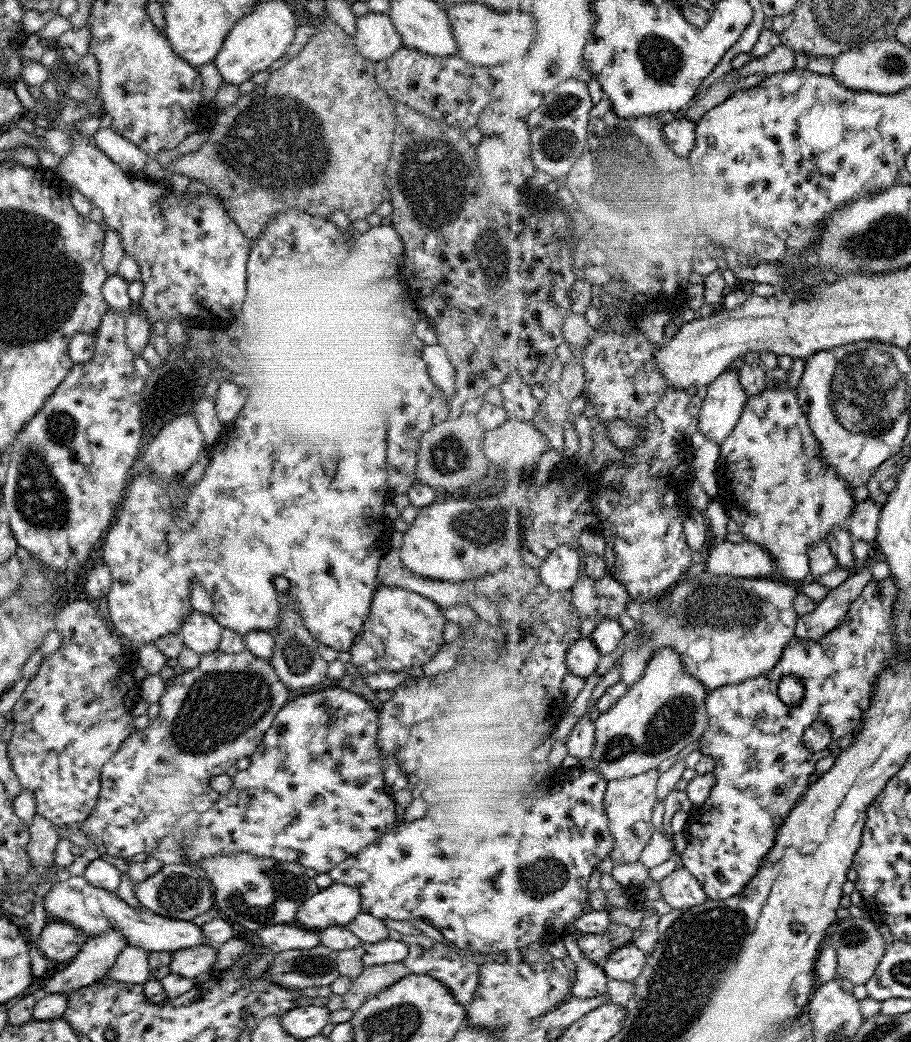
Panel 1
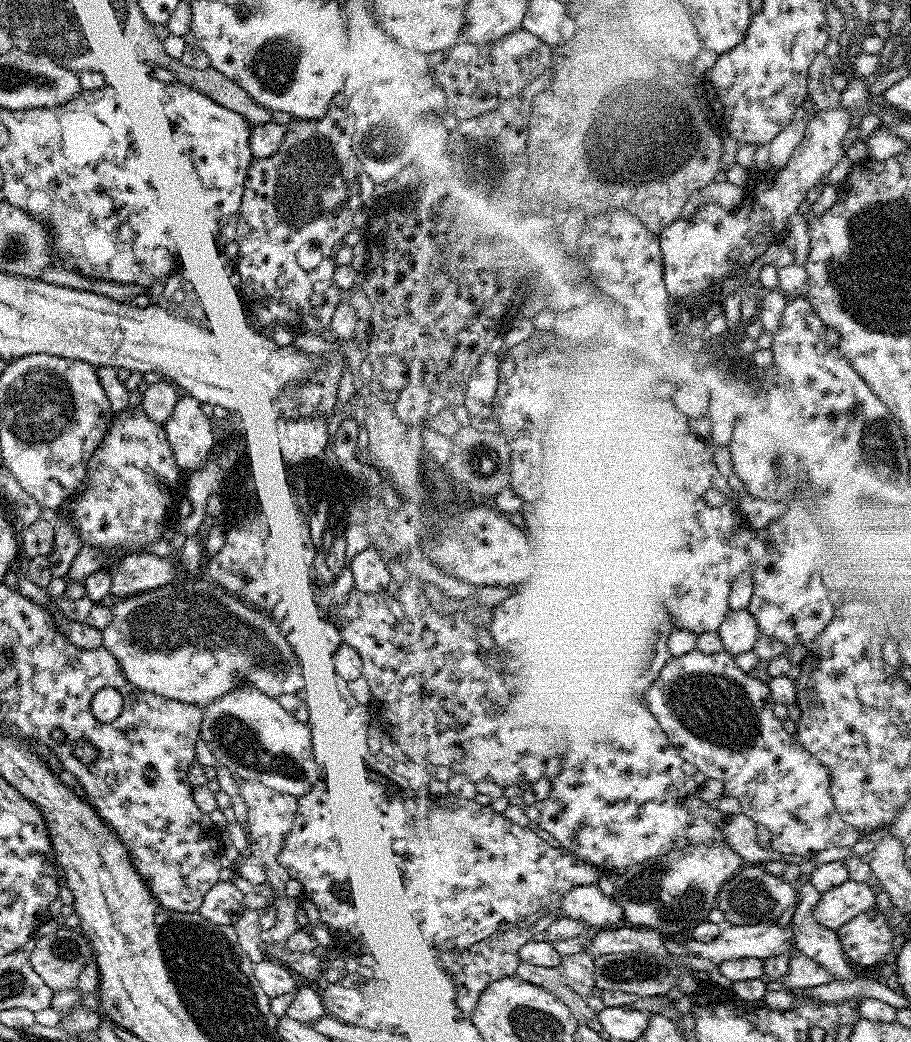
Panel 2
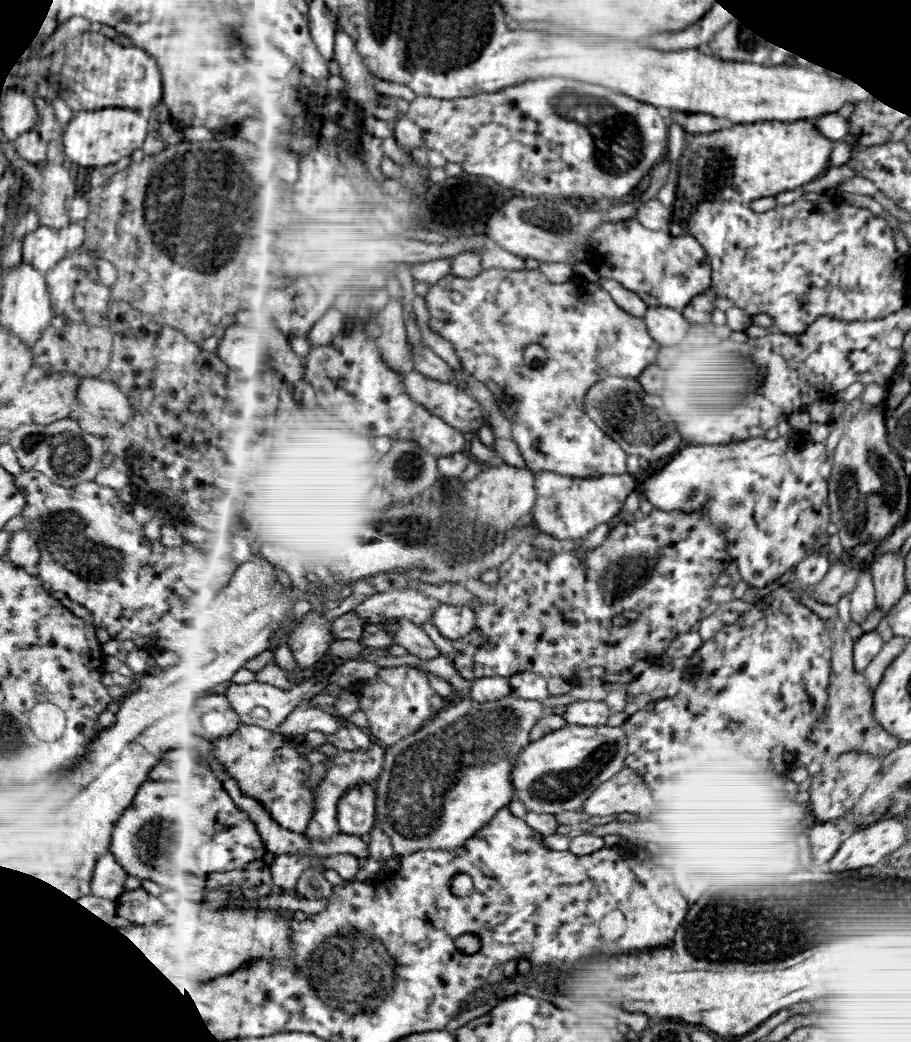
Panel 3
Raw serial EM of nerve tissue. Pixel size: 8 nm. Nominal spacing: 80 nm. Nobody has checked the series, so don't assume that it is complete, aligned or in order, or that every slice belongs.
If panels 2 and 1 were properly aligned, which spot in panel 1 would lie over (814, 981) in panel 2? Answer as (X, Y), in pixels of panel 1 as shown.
(114, 977)

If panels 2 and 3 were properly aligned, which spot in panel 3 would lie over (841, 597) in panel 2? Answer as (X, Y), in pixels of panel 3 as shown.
(682, 223)

